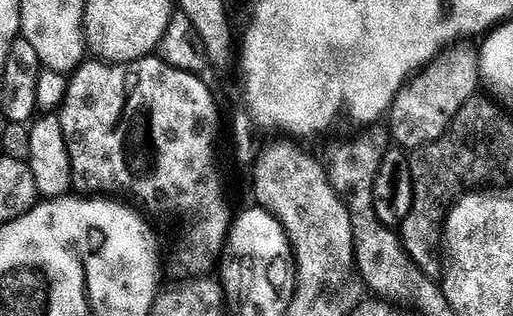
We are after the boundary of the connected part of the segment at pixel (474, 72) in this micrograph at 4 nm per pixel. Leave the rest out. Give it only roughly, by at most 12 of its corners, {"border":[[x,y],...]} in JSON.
{"border":[[445,52],[397,97],[393,142],[437,141],[482,85],[477,54]]}

